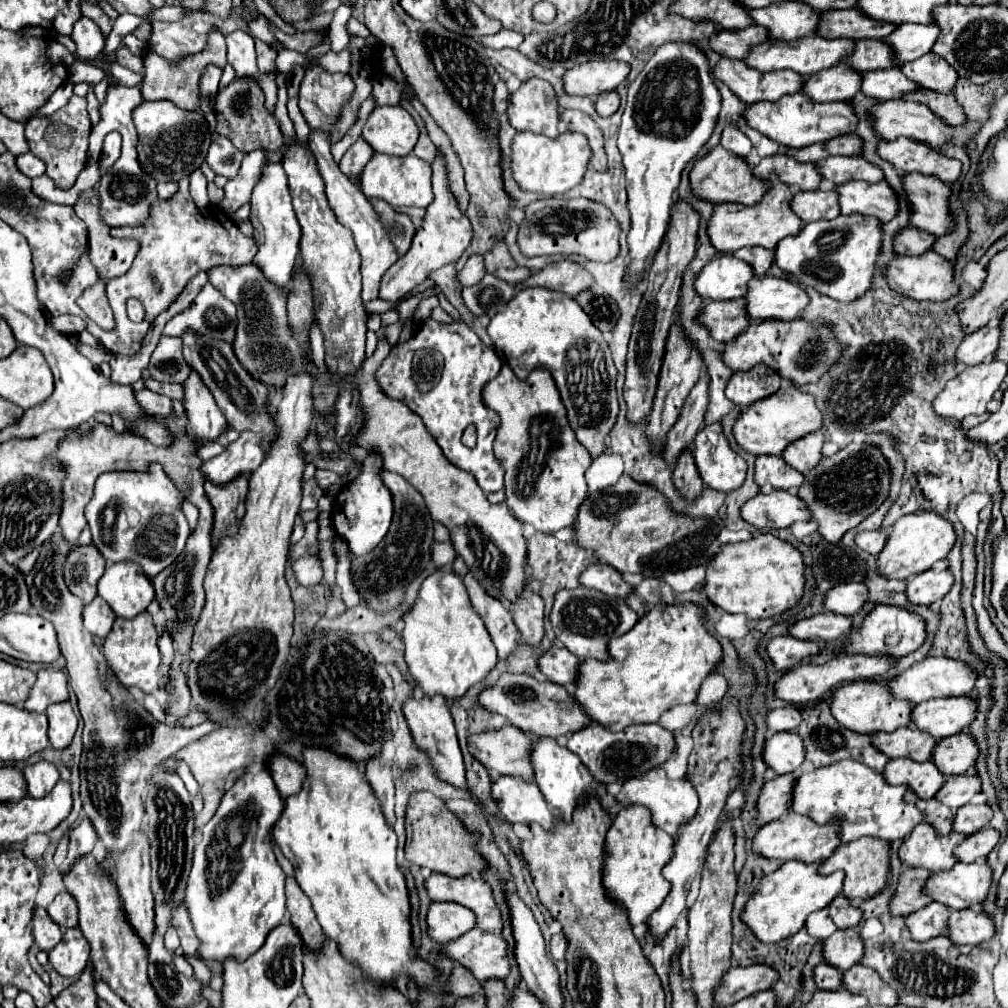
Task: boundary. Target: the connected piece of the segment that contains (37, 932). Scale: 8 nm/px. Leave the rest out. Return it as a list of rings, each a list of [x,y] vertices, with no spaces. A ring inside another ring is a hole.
[[[36,907],[34,909],[34,917],[32,917],[32,935],[34,935],[34,943],[38,945],[40,951],[50,951],[54,949],[60,941],[62,941],[62,929],[50,919],[50,915]]]

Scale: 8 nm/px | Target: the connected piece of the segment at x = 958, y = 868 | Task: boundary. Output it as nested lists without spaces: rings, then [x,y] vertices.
[[[986,861],[956,863],[948,871],[932,873],[924,883],[924,893],[950,909],[968,909],[984,901],[990,879],[992,869]]]

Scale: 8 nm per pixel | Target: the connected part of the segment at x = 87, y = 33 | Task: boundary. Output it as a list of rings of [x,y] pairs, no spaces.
[[[82,17],[74,23],[72,41],[78,47],[78,55],[88,57],[88,59],[96,59],[100,55],[100,51],[104,49],[102,47],[104,45],[104,35],[102,35],[100,27],[88,17]]]

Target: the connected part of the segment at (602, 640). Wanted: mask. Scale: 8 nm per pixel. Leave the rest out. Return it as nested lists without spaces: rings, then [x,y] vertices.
[[[586,587],[558,591],[552,613],[550,613],[550,623],[552,623],[556,637],[580,661],[584,661],[584,659],[606,661],[608,659],[608,641],[612,637],[628,633],[636,625],[636,621],[638,621],[638,615],[622,599],[614,599],[614,597],[608,597],[594,589],[586,589]]]

